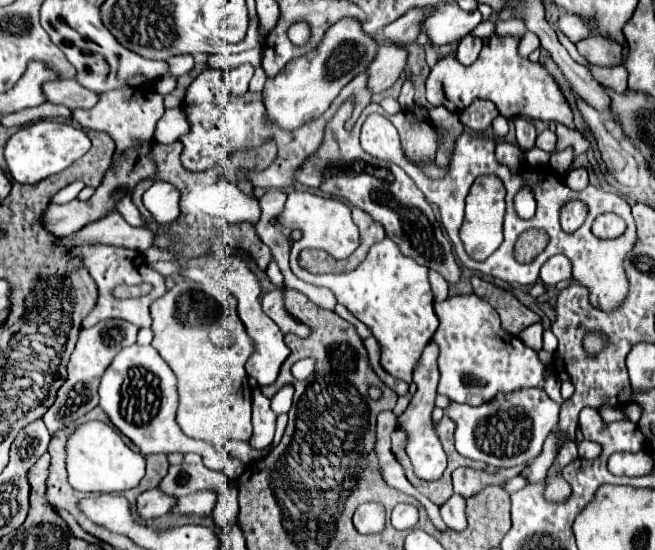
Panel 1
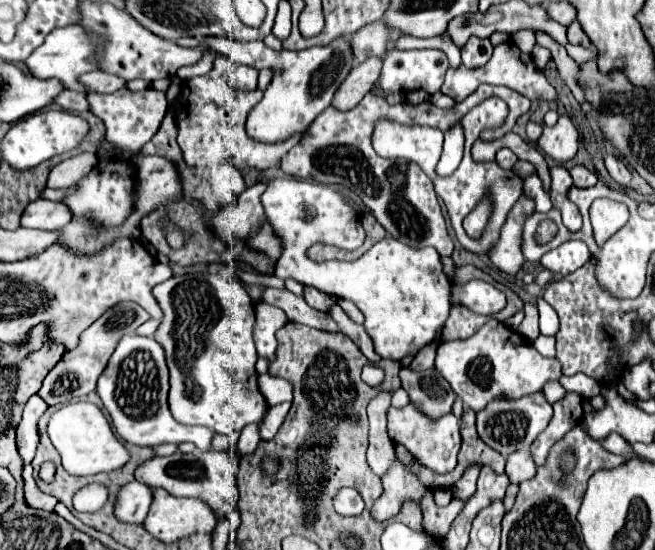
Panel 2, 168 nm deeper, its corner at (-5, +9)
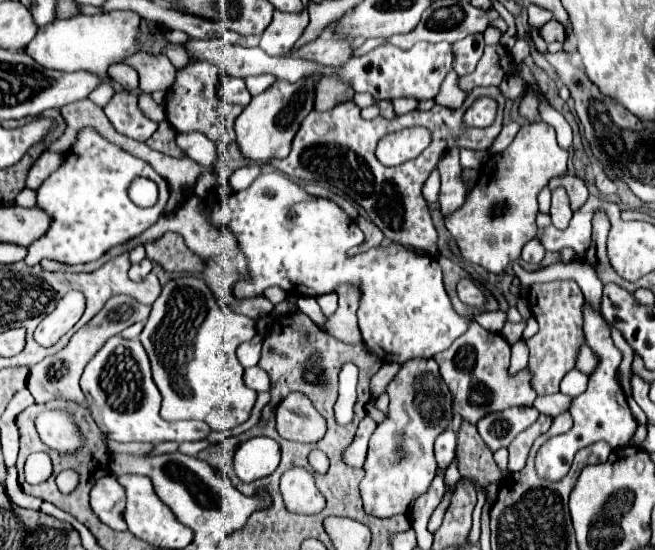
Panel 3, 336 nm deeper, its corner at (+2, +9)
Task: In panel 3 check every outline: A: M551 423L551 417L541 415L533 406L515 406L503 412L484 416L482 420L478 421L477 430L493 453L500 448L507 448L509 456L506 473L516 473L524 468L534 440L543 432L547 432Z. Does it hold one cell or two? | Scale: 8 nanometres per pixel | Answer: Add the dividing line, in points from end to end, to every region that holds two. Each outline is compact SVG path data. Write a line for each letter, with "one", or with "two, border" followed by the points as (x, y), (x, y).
A: two, border (540, 414), (530, 426), (520, 431), (507, 447)

